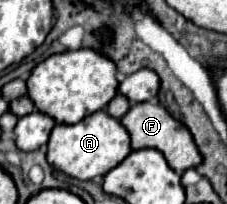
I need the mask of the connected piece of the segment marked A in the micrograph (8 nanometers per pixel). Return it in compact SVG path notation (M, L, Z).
M105 110L93 112L91 116L71 126L57 124L47 142L47 162L77 180L91 180L95 176L107 174L129 152L131 152L131 146L129 146L127 130L121 126L119 120L107 116Z

